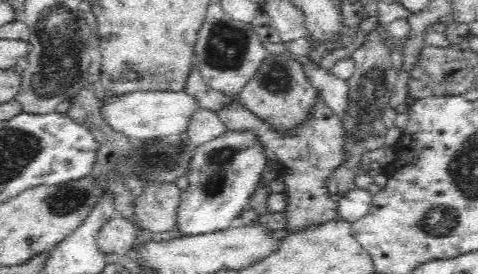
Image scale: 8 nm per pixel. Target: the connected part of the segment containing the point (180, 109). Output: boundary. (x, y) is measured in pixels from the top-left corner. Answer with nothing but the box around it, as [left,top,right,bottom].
[98,91,198,141]

